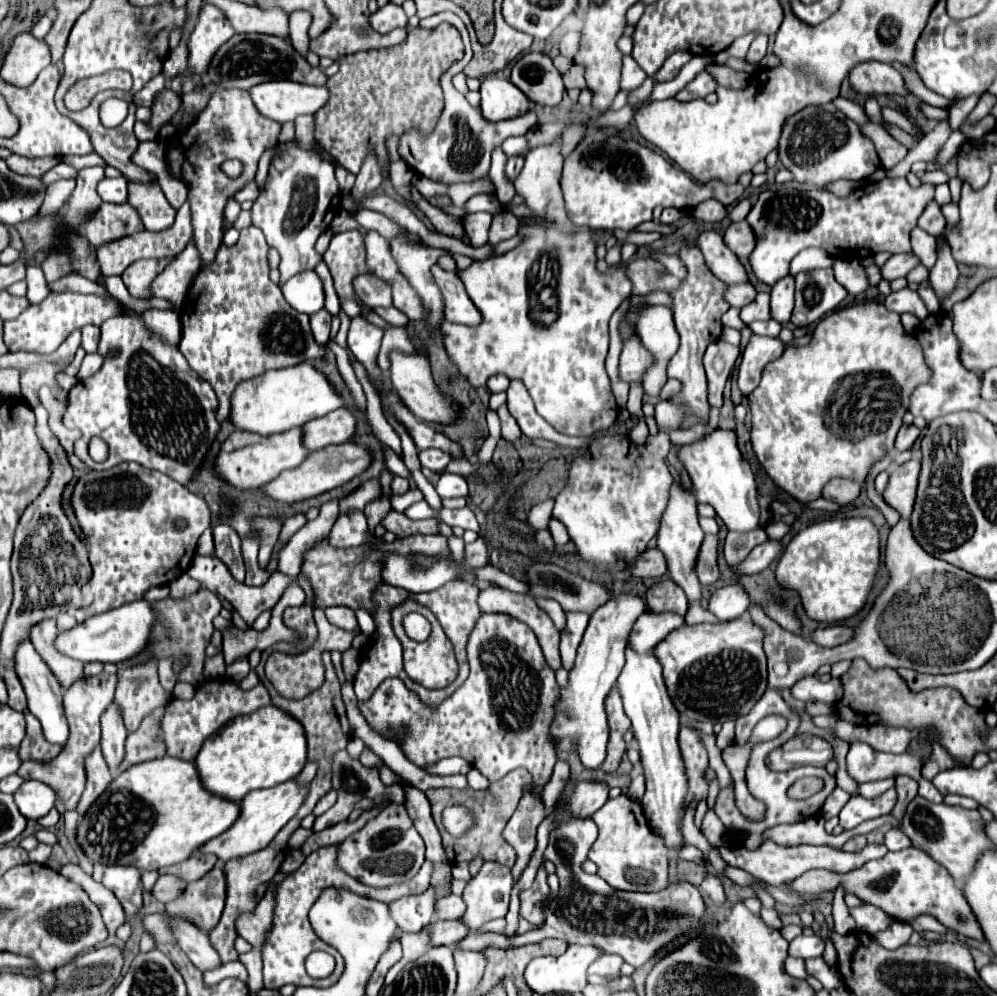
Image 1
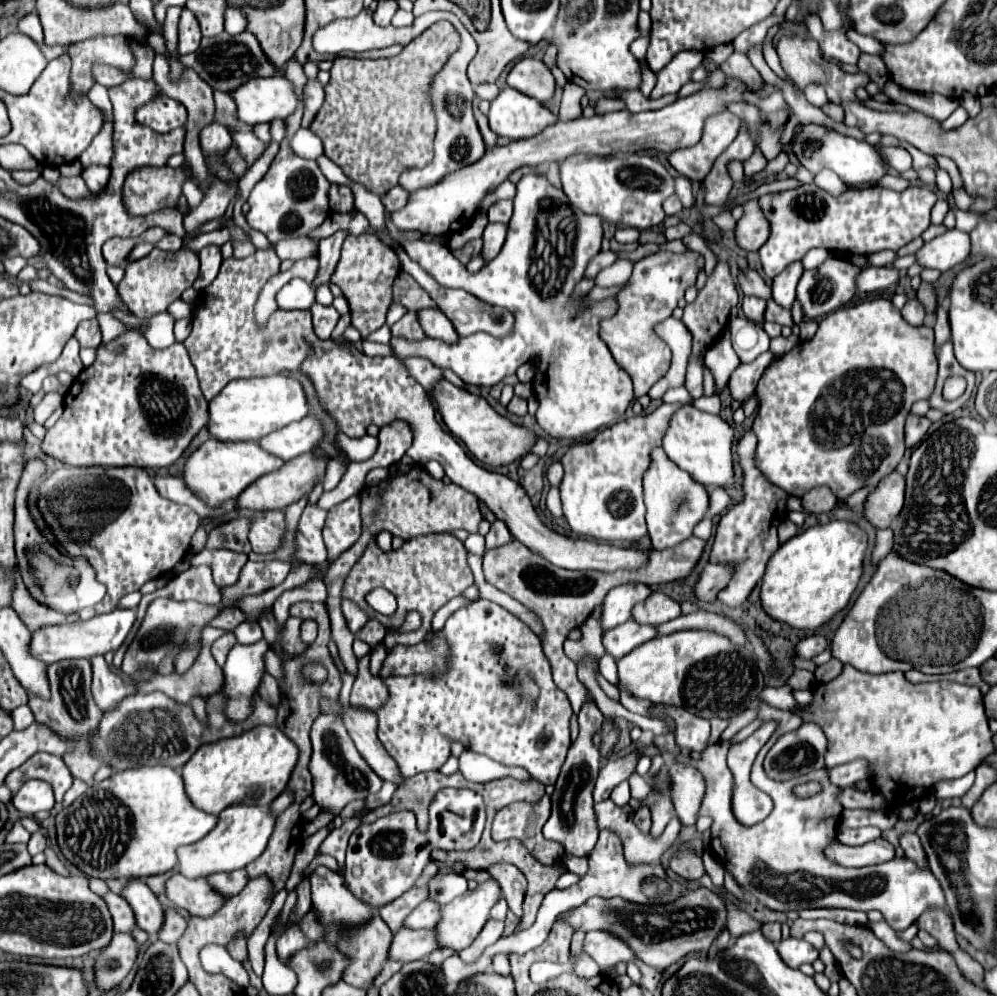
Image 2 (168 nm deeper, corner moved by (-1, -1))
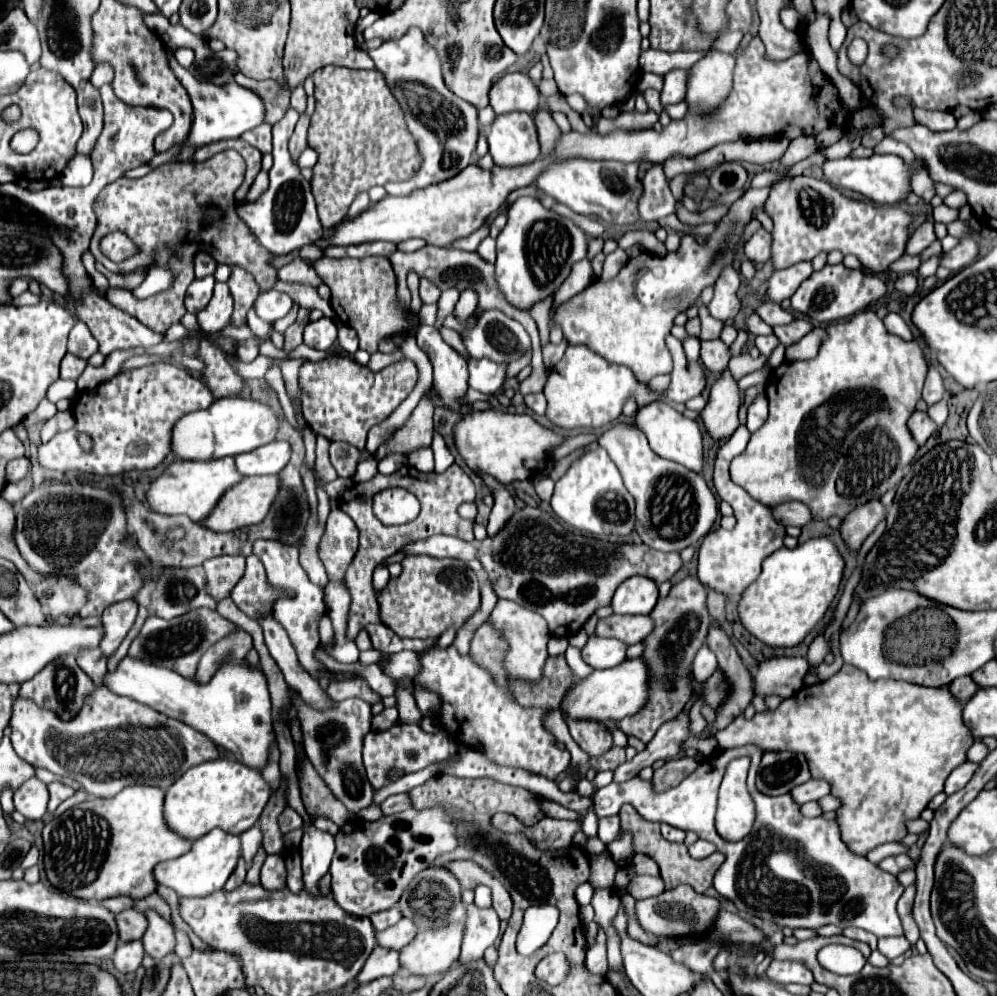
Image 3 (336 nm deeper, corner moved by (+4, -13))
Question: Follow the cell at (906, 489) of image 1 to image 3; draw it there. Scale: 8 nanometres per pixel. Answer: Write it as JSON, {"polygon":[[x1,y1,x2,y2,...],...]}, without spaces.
{"polygon":[[873,499,861,507,855,507,853,513,849,513,843,519,841,525,841,535,849,549,859,549,863,541,875,531,875,527,885,519,887,509,879,499]]}

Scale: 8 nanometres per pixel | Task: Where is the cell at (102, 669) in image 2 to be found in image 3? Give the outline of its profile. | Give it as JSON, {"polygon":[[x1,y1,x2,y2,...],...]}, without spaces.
{"polygon":[[81,651,77,655,77,665,91,677,95,687,105,687,105,675,107,675,107,659,99,651]]}

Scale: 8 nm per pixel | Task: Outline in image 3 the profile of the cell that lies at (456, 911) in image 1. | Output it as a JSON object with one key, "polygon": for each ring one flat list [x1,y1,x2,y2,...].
{"polygon":[[401,919,397,925,389,927,389,931,377,933,377,945,387,949,403,949,417,935,417,925,411,919]]}

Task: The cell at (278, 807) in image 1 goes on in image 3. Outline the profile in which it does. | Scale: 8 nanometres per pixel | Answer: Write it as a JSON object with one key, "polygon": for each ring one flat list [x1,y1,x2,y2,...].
{"polygon":[[217,827,217,829,209,831,207,835,203,835,201,839,197,839,189,853,177,857,177,859,159,863,153,871,153,875,157,877,159,885,173,889,179,897,205,897,205,895,211,895,213,891,223,889,225,881,237,867,239,859,241,859,241,837,231,835]]}

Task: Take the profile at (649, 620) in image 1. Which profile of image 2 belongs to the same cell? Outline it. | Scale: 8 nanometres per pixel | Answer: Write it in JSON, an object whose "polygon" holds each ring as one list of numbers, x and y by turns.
{"polygon":[[630,619,606,631,602,635,602,645,606,653,610,653,614,659,620,659,622,655,628,655,640,643,646,643,654,637,656,637,656,629,652,625,638,625,634,619]]}

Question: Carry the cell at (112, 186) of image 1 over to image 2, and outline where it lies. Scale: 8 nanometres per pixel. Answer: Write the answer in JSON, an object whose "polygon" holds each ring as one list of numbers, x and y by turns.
{"polygon":[[90,165,90,167,84,167,80,177,86,181,88,189,90,191,100,191,108,185,108,179,110,179,110,169,108,167,98,167,98,165]]}

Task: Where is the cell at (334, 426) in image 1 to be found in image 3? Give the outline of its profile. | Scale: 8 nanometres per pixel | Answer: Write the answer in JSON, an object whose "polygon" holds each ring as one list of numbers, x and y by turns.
{"polygon":[[273,441,249,453,237,455,235,463,245,477,275,475,281,473,283,467,289,463,289,455,291,455,291,447,287,441]]}

